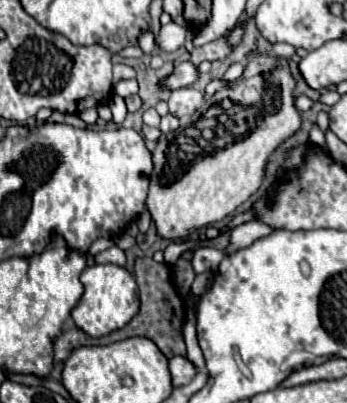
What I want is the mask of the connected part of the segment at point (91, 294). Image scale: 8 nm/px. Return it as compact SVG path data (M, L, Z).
M111 263L93 265L81 273L81 283L85 287L85 293L83 293L79 305L73 309L71 317L73 317L73 323L89 337L109 335L109 333L125 327L137 315L137 311L139 311L137 283L135 283L135 277L127 269L115 267Z

